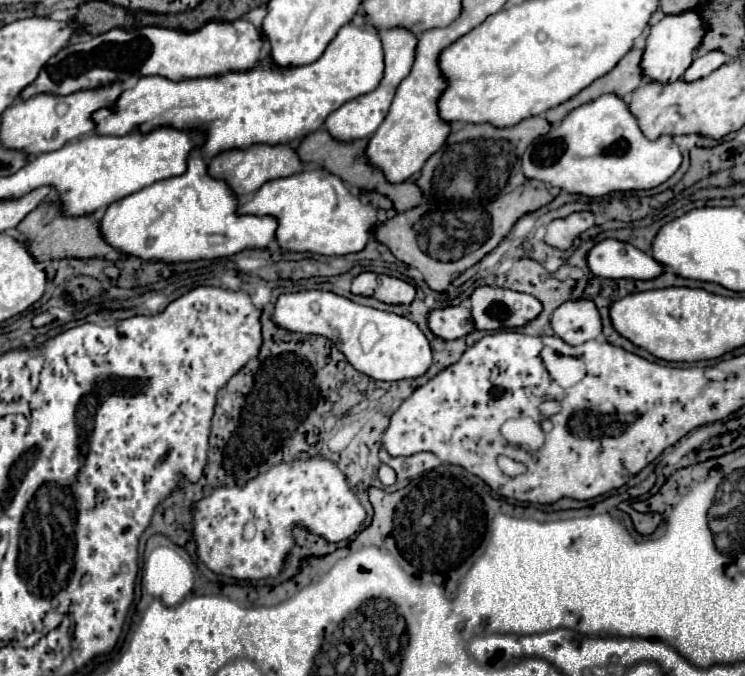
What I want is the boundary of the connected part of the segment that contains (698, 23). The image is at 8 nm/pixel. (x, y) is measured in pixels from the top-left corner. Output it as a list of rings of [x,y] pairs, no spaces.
[[[689,9],[679,15],[667,15],[659,23],[655,23],[647,37],[647,45],[641,61],[645,79],[653,79],[659,83],[677,81],[691,67],[693,55],[701,47],[707,31],[709,31],[709,25],[705,25],[699,9]]]

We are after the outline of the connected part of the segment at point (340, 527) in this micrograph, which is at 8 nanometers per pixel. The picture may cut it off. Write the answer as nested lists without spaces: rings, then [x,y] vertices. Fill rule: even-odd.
[[[323,455],[309,459],[295,459],[291,463],[277,463],[265,475],[257,475],[257,479],[249,479],[249,483],[237,487],[215,487],[211,495],[191,505],[193,529],[191,535],[197,543],[199,559],[217,575],[227,575],[235,579],[265,579],[277,577],[283,569],[285,559],[291,555],[295,547],[293,527],[301,527],[313,535],[323,537],[327,543],[339,543],[343,539],[353,537],[361,531],[367,513],[353,493],[345,473],[339,465]]]

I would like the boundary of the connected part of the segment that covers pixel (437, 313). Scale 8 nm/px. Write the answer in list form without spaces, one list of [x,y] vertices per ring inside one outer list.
[[[465,307],[435,309],[427,315],[427,323],[429,329],[441,339],[459,339],[473,331],[473,321]]]

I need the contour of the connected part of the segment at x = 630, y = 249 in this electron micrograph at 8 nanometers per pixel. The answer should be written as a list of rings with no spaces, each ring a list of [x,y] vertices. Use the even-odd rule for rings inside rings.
[[[617,239],[597,243],[587,253],[587,265],[593,277],[607,279],[653,279],[663,271],[649,253]]]

